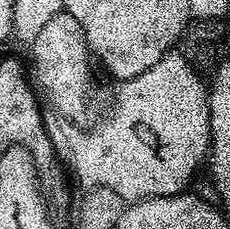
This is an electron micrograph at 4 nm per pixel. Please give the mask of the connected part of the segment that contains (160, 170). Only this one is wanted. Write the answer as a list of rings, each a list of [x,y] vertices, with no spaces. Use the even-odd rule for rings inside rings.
[[[169,51],[148,71],[118,85],[110,114],[95,129],[71,128],[74,130],[70,133],[68,165],[72,173],[74,168],[82,187],[103,185],[116,191],[126,203],[183,192],[197,175],[198,168],[201,165],[203,168],[210,151],[210,99],[207,82],[202,82],[201,76],[203,74],[183,53]]]

